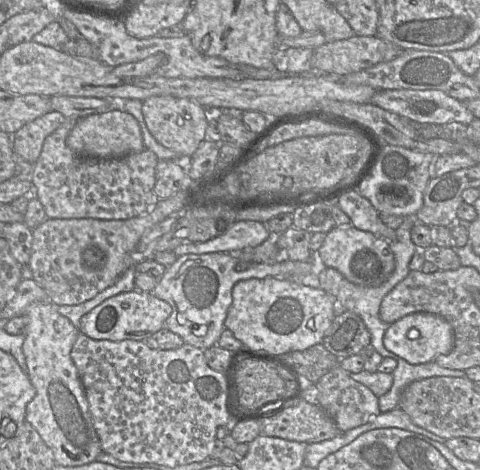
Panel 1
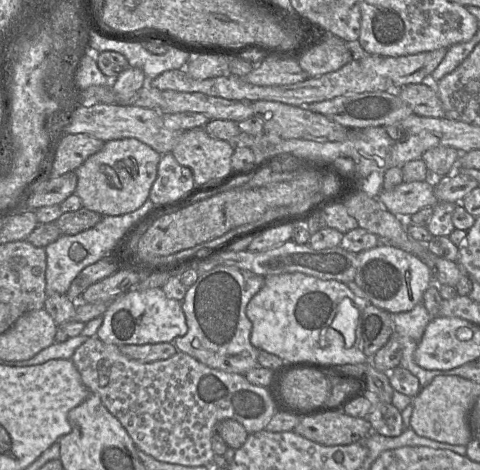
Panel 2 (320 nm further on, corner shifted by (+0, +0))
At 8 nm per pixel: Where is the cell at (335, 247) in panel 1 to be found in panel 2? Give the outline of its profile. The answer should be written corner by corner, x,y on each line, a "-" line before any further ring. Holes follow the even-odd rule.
388,244
357,254
358,268
354,282
367,294
369,302
389,313
407,312
423,302
423,295
433,279
429,266
417,256

